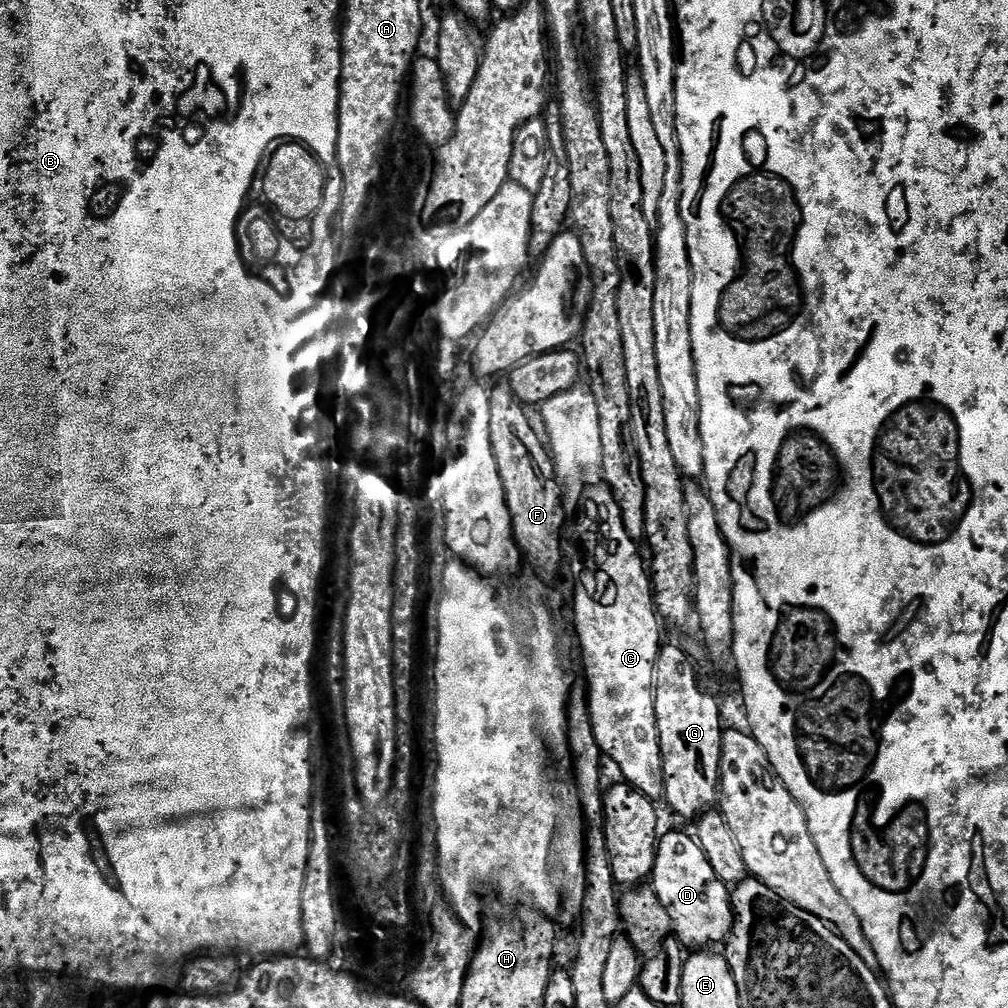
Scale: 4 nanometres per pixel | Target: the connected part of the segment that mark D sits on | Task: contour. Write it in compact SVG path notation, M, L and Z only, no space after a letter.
M665 831L658 839L655 854L655 870L650 880L659 901L670 914L673 933L683 945L690 948L706 948L714 942L723 943L732 930L733 910L729 885L724 884L711 869L706 854L691 833Z

